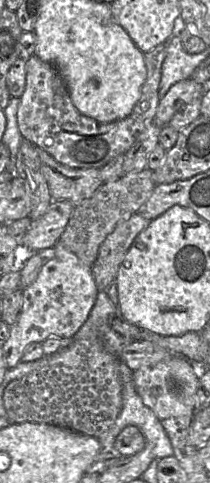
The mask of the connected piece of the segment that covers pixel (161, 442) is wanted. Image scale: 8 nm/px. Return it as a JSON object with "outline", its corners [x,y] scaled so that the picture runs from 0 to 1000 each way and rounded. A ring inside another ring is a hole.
{"outline":[[[581,749],[567,754],[567,768],[581,789],[581,847],[533,884],[467,905],[481,936],[543,936],[562,899],[600,882],[633,880],[667,888],[705,921],[719,921],[733,950],[824,944],[824,928],[776,882],[643,807],[633,768]]]}

